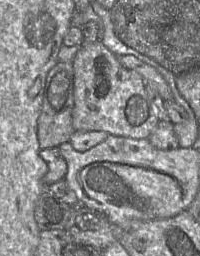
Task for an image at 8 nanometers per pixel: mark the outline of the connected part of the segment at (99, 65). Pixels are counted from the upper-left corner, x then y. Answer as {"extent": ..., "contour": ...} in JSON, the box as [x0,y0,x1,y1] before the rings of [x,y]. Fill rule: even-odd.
{"extent":[73,40,159,139],"contour":[[[101,40],[81,44],[73,59],[75,131],[105,131],[110,135],[149,139],[159,123],[156,107],[145,88],[145,80],[121,65],[118,57]]]}

